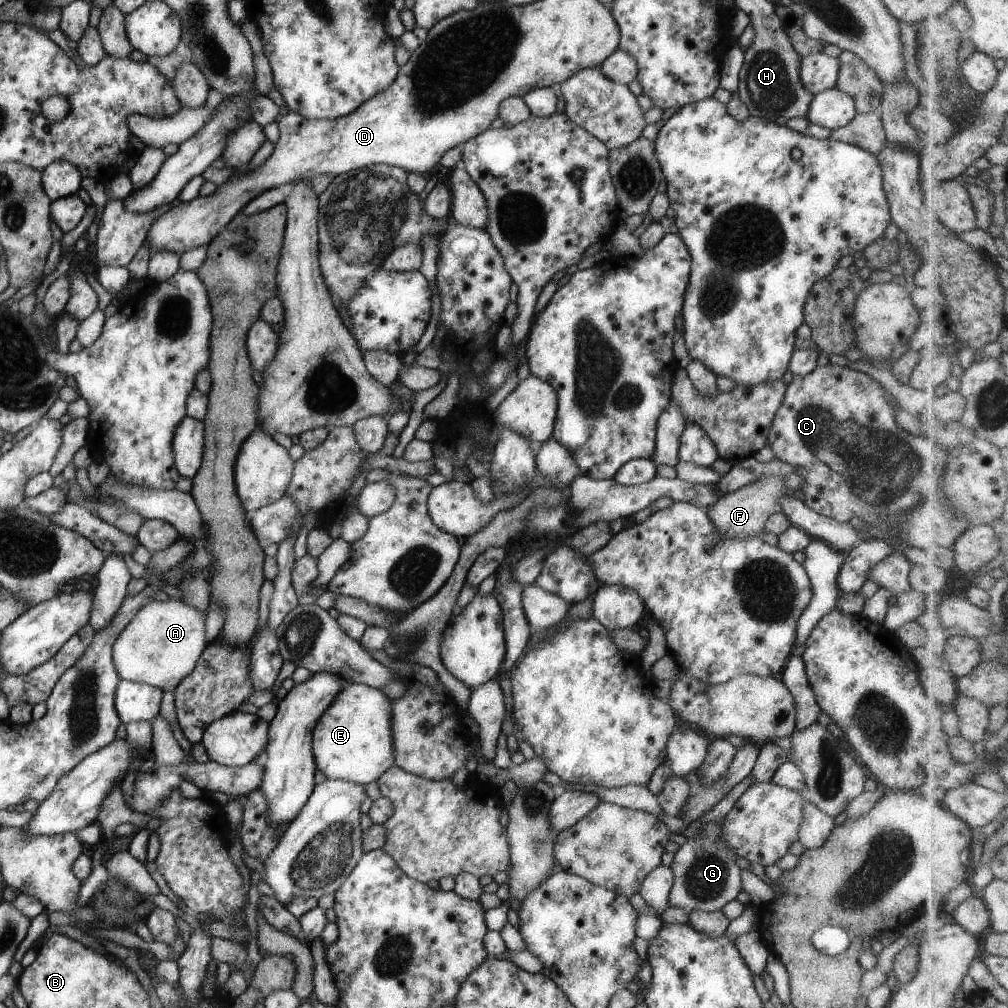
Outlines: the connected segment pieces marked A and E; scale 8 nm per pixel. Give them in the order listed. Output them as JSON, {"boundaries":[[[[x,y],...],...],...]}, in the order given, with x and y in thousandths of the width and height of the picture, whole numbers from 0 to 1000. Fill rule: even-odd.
{"boundaries":[[[[170,593],[141,601],[111,639],[111,658],[116,671],[147,679],[161,686],[171,684],[193,663],[203,637],[202,609],[192,601]]],[[[344,678],[318,707],[310,724],[309,744],[313,762],[324,773],[364,778],[391,758],[387,693],[378,684]]]]}

